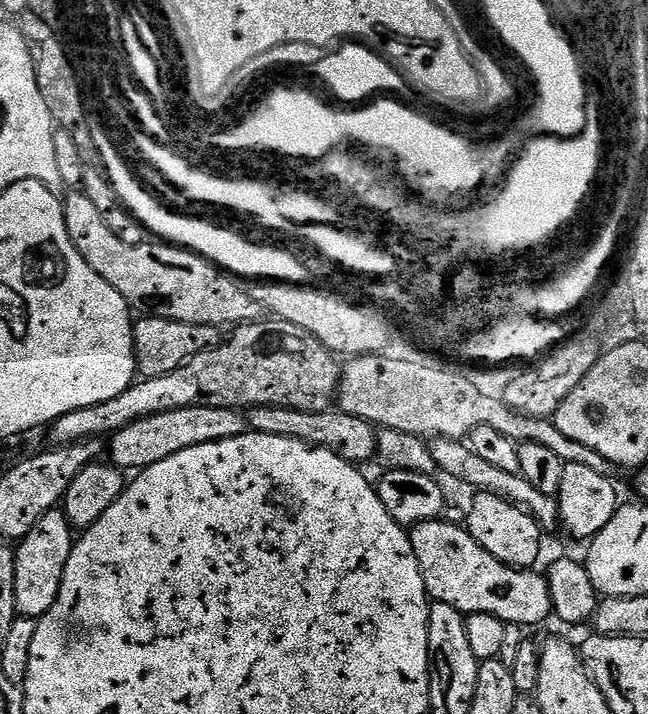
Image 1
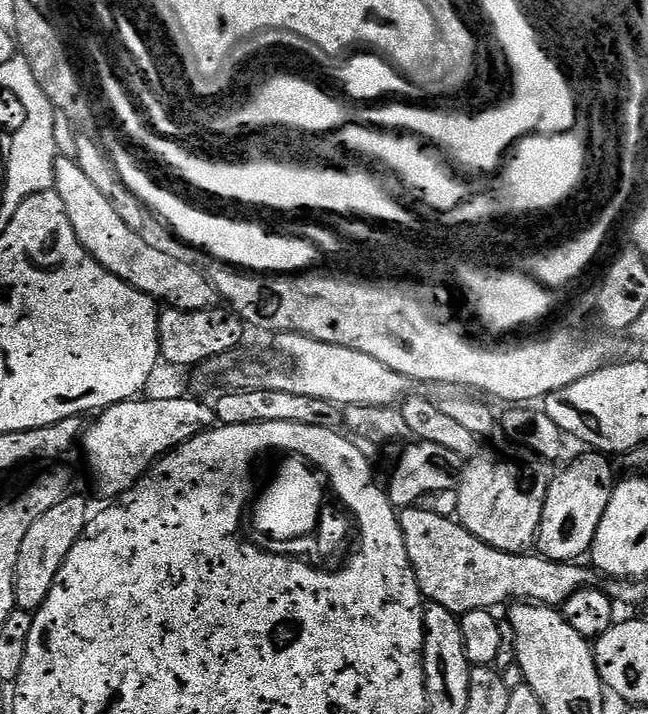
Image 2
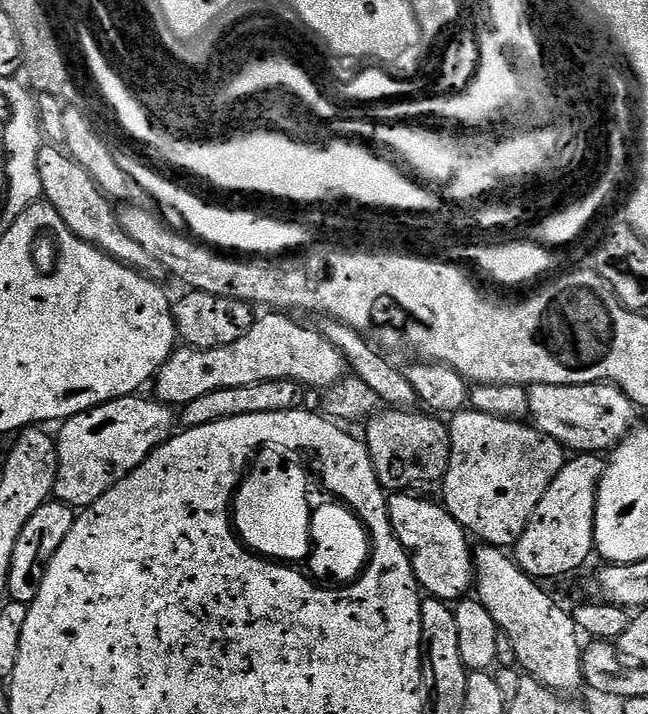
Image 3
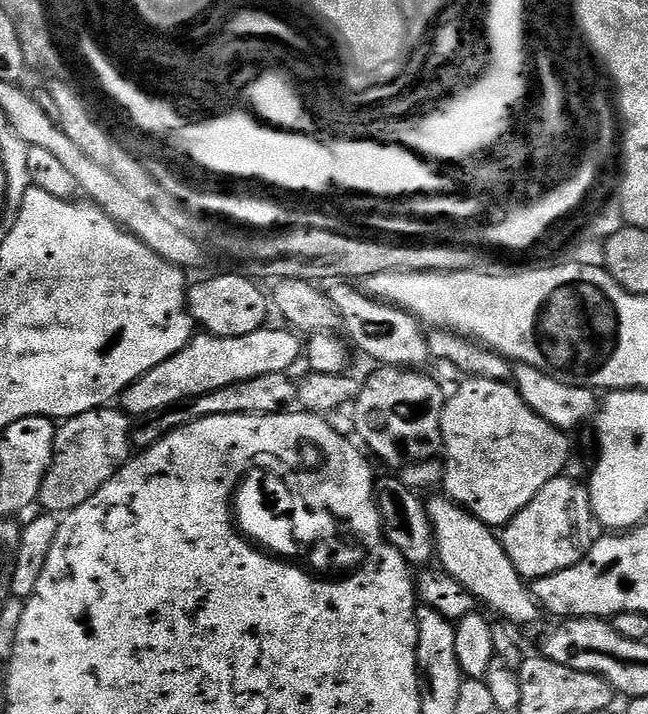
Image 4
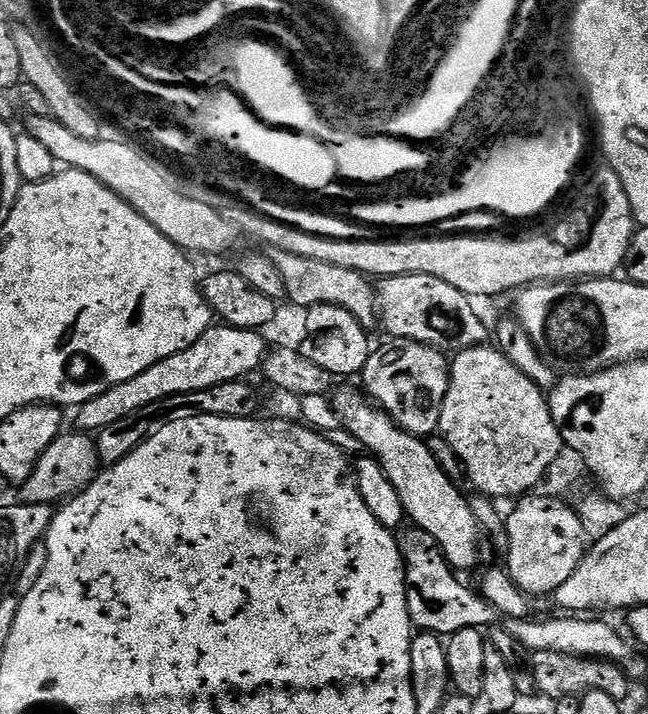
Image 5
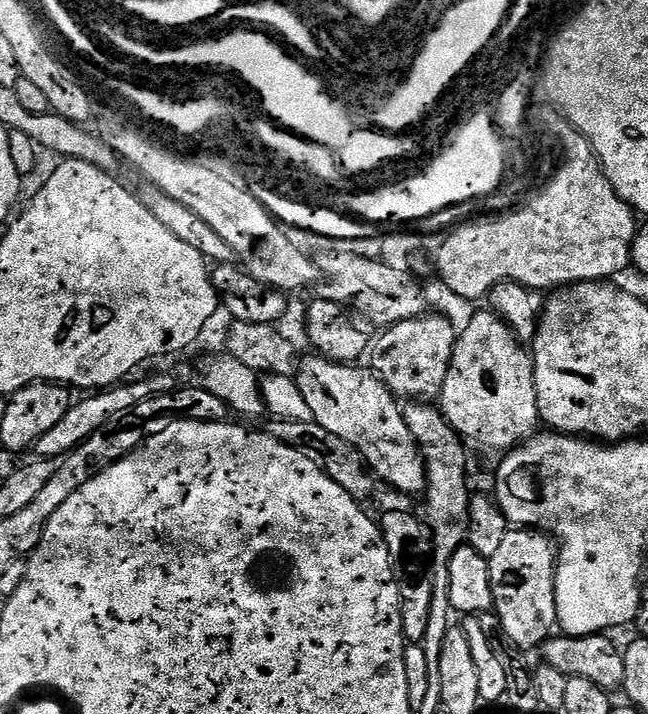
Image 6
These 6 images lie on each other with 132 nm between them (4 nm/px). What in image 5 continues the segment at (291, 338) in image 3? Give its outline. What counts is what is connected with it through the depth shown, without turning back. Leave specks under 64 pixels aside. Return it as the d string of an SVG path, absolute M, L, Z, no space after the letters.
M227 326L207 328L198 338L198 342L194 342L194 346L178 354L170 354L170 358L162 358L162 362L154 362L154 366L150 366L150 370L142 370L138 378L130 378L130 382L107 388L105 392L98 394L98 398L90 398L90 402L79 405L79 431L95 434L106 426L111 426L113 422L118 422L118 418L126 418L134 414L134 410L142 410L174 394L190 394L206 390L210 386L218 386L222 382L251 377L251 372L255 368L257 371L263 365L265 355L266 343L259 331Z

